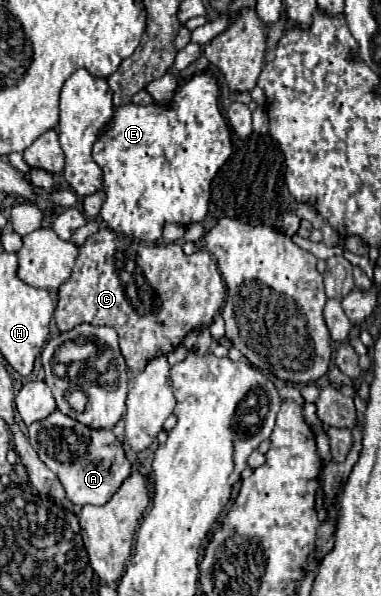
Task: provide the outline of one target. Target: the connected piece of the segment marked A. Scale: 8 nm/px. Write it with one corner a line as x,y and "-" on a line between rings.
55,410
45,420
33,422
29,426
29,442
37,450
39,458
47,464
51,472
57,474
65,486
67,498
75,506
85,504
105,504
119,490
123,480
131,474
131,462
125,456
123,444
107,430
91,430
77,420

